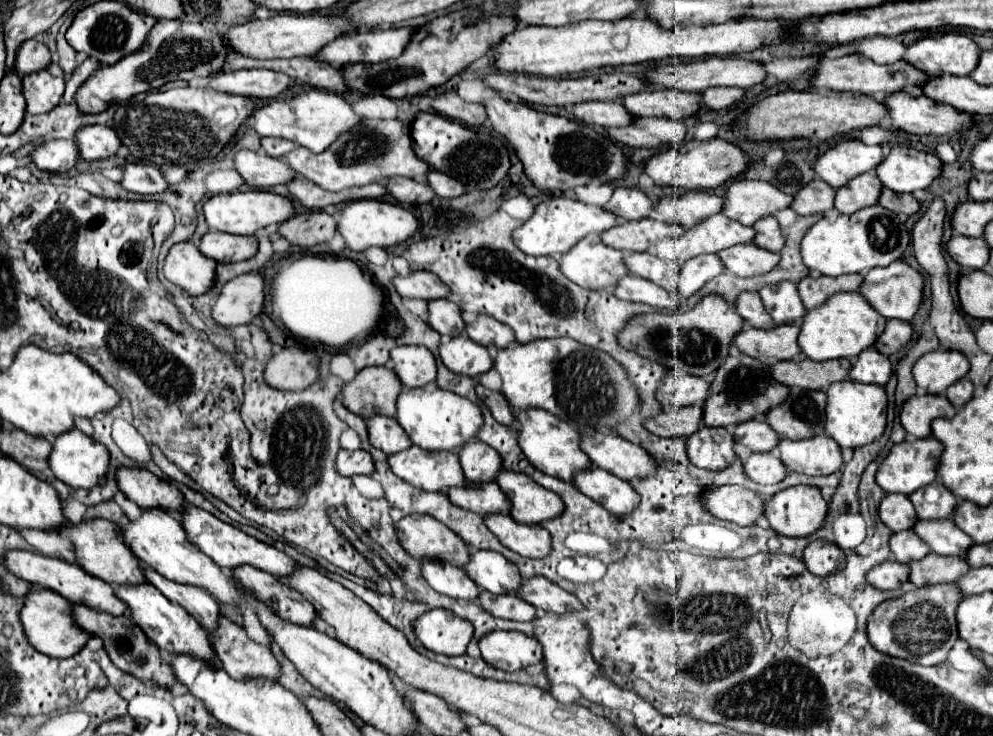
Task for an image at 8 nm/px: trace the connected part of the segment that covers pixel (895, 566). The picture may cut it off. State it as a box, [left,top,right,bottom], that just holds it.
[869,560,909,590]

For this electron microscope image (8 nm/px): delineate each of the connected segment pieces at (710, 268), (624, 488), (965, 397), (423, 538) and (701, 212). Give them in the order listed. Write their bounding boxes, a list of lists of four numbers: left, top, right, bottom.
[[673,254,725,298],[573,466,641,516],[945,378,973,408],[397,514,471,566],[655,192,723,228]]

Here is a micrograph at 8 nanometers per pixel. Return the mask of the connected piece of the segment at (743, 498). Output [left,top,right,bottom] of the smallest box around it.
[701,486,763,526]

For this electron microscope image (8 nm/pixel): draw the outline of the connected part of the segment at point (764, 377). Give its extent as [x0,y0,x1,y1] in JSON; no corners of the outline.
[703,356,789,428]

